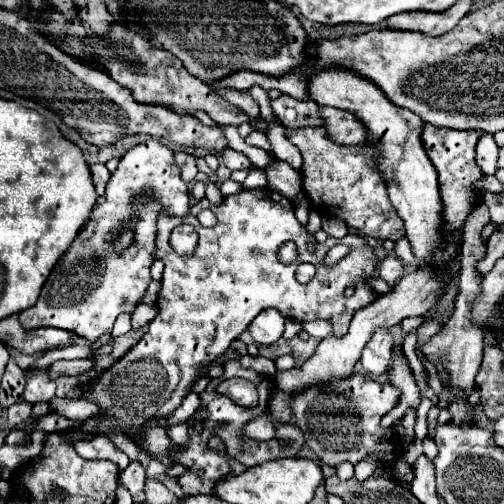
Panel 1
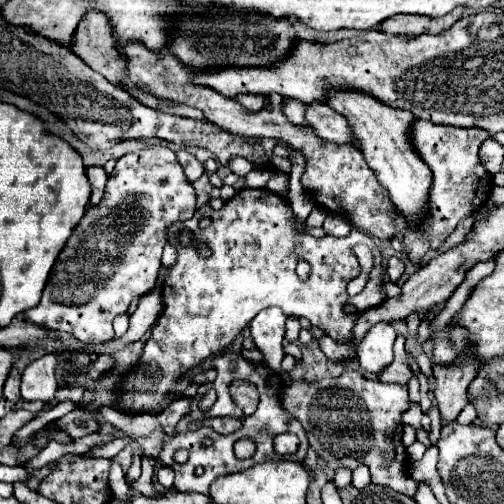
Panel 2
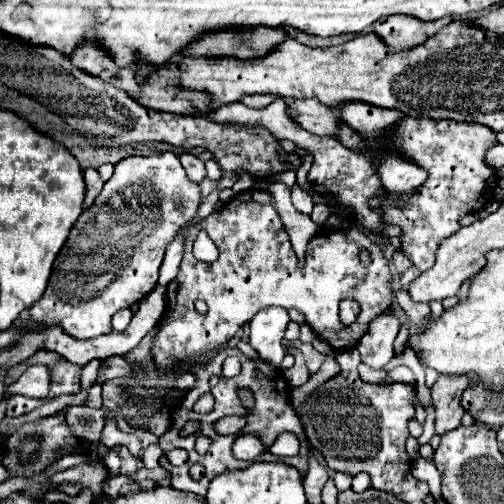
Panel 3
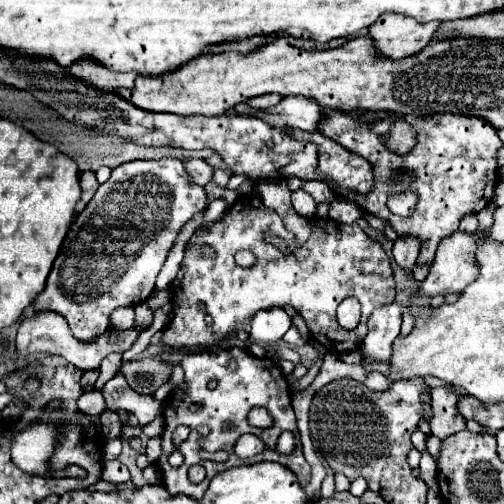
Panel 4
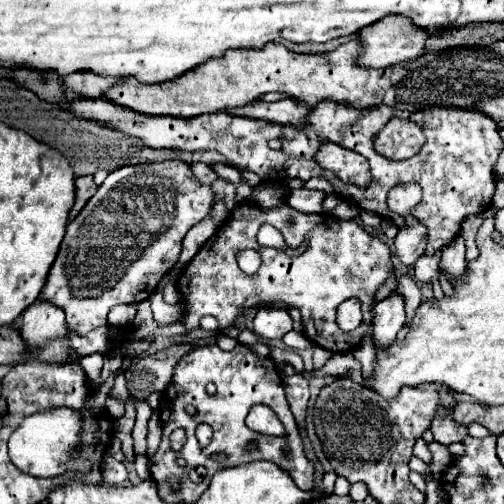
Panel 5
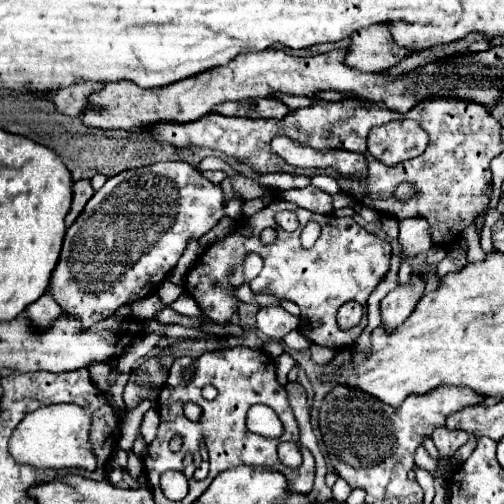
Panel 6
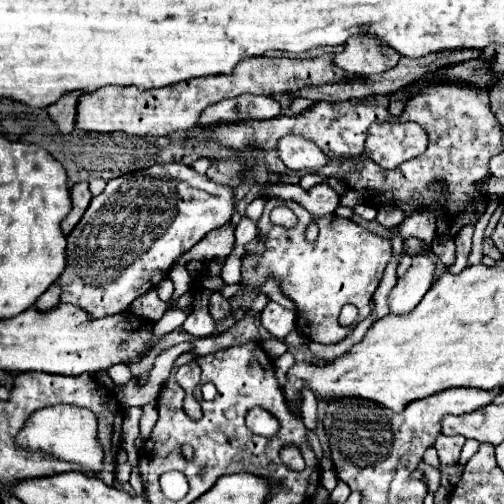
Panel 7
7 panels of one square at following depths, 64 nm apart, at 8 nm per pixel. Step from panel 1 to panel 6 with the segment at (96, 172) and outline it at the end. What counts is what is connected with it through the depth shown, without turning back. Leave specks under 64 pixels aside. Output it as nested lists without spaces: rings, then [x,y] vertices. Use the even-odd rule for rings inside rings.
[[[88,178],[74,182],[74,200],[72,200],[72,210],[66,216],[66,224],[72,224],[72,220],[76,220],[76,216],[80,216],[84,204],[92,198],[92,194],[94,194],[94,188]]]

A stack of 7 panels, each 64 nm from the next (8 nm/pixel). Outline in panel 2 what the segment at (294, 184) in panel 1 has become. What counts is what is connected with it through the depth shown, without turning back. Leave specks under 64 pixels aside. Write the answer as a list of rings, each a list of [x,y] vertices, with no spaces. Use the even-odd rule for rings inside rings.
[[[272,168],[272,178],[268,180],[268,190],[276,192],[276,194],[288,194],[288,182],[290,182],[290,174],[282,172],[278,168]]]

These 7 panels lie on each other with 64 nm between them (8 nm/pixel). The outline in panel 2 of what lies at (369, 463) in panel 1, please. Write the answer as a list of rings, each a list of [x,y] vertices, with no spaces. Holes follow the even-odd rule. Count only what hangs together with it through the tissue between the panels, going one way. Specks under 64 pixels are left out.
[[[360,464],[356,470],[354,470],[354,480],[352,484],[356,488],[366,488],[366,484],[370,484],[370,470],[364,468],[364,464]]]

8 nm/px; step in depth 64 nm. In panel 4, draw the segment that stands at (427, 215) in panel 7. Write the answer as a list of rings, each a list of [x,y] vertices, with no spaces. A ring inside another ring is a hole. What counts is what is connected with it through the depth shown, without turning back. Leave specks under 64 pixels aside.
[[[396,240],[392,256],[400,268],[412,270],[416,264],[416,240]]]

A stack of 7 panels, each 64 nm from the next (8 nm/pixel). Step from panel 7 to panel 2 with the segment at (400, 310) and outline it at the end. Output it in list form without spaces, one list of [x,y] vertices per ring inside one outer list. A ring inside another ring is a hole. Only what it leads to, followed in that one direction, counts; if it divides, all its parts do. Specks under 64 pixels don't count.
[[[376,324],[370,328],[364,344],[360,344],[358,362],[370,374],[380,374],[392,362],[392,344],[396,340],[396,332],[390,324]]]

